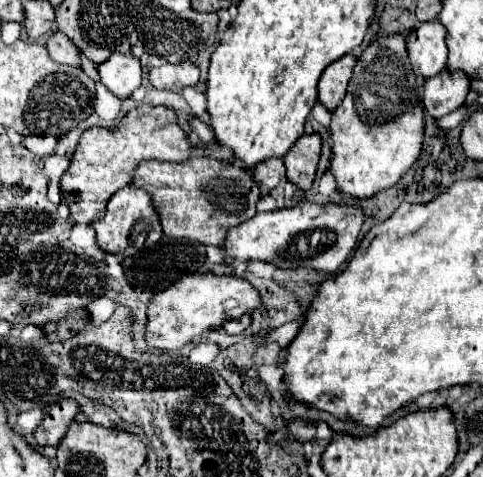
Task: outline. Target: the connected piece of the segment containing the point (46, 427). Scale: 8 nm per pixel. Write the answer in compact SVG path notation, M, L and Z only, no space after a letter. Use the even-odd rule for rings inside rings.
M58 400L56 404L48 406L44 412L42 424L36 428L34 438L38 446L58 446L66 430L76 420L80 406L74 400Z

